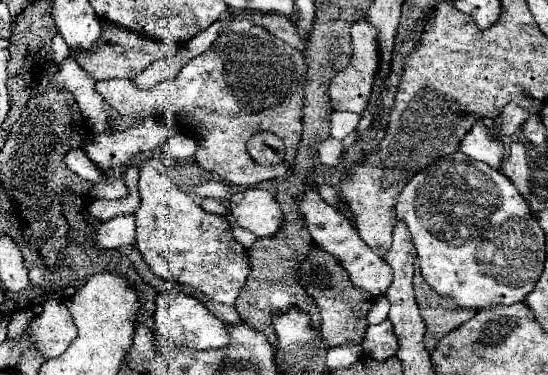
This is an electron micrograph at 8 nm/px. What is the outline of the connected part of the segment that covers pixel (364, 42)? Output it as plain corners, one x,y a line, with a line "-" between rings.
357,20
351,26
351,42
353,42
353,54
345,70
341,70
333,80
329,88
329,96
335,104
335,110
351,110
359,115
363,114
367,105
367,96
371,90
371,82
377,76
379,70
379,46
377,46
377,32
367,20

